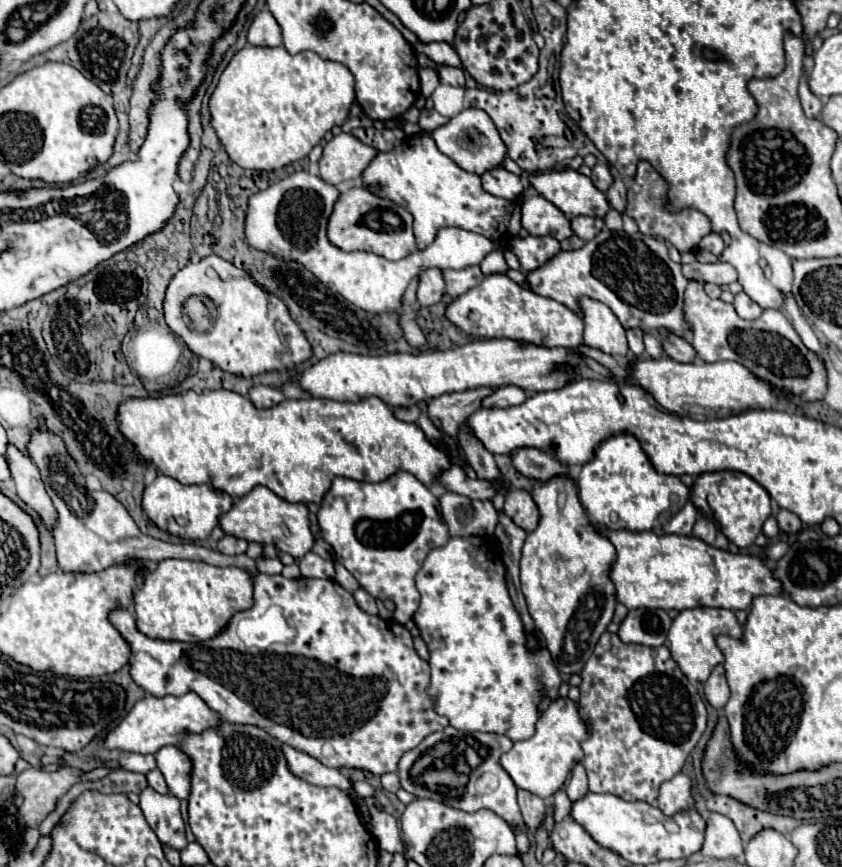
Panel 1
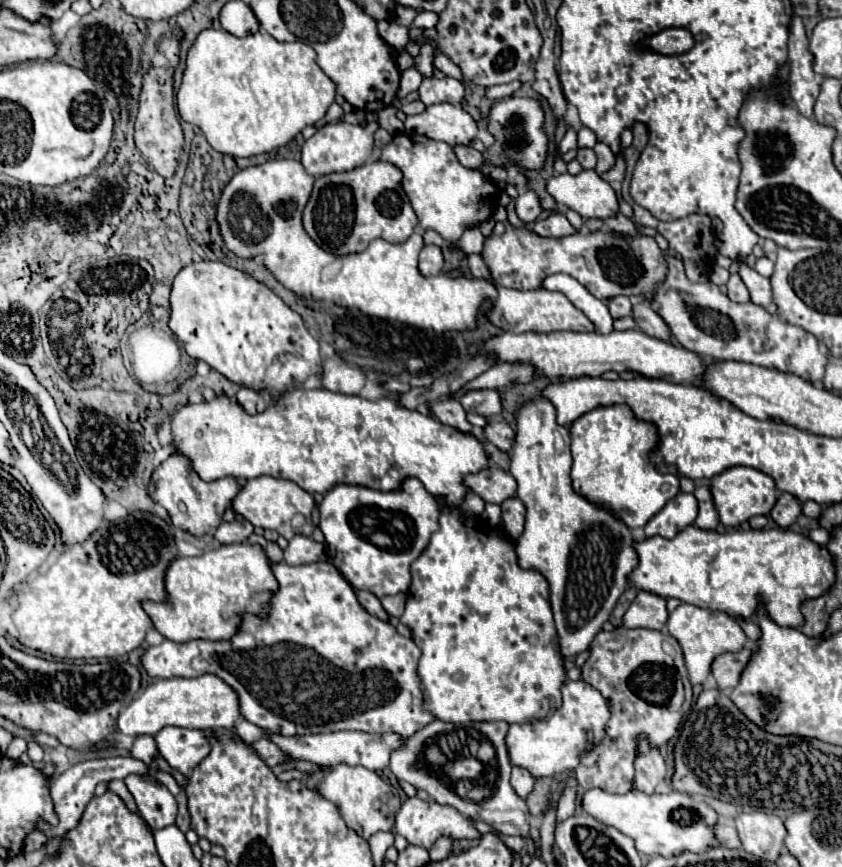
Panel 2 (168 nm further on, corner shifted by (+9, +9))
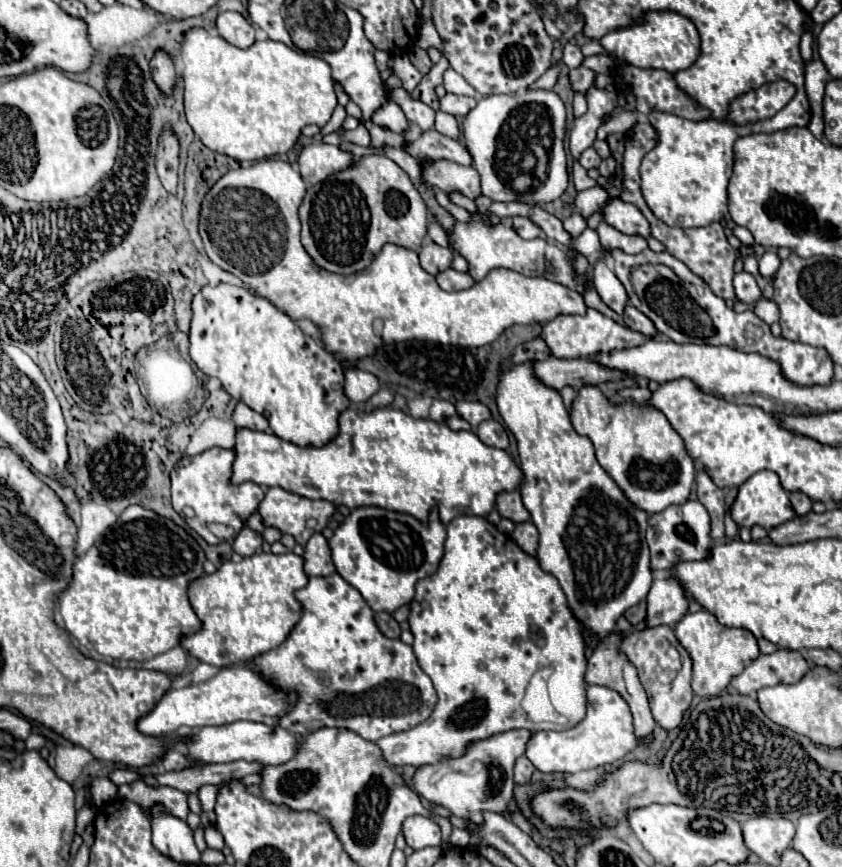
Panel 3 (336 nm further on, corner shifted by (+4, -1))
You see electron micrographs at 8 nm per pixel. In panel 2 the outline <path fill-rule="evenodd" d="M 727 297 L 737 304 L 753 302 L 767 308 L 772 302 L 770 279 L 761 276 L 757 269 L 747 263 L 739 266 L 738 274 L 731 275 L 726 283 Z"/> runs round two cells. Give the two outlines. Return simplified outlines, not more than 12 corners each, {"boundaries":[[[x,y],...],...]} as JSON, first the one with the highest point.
{"boundaries":[[[747,263],[738,276],[750,294],[750,302],[767,308],[772,302],[770,279]],[[737,273],[726,283],[726,295],[732,302],[750,301]]]}

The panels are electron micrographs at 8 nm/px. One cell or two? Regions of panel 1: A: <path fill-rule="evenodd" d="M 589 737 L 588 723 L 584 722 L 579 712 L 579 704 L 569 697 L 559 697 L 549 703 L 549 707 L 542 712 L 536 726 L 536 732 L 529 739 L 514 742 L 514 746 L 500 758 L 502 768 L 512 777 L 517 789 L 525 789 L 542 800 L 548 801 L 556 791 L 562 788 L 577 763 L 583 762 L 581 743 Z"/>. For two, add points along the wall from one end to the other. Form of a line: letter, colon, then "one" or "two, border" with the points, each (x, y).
A: one

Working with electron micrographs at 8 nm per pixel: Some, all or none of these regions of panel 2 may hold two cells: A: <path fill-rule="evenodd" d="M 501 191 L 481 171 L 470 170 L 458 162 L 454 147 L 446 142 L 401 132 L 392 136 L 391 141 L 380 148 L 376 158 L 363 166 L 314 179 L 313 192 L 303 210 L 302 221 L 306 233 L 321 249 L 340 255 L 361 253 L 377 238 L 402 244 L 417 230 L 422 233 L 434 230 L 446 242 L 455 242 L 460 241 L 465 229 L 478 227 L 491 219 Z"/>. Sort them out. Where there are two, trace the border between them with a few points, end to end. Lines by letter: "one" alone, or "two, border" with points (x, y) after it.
A: two, border (376, 158), (392, 163), (400, 172), (400, 187), (407, 196), (414, 211), (419, 229)

